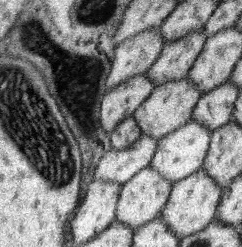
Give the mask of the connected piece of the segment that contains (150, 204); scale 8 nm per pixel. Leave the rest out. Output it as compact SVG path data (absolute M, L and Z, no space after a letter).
M151 167L141 170L123 186L117 219L135 231L139 230L162 215L172 191L172 181L165 179L157 170Z

